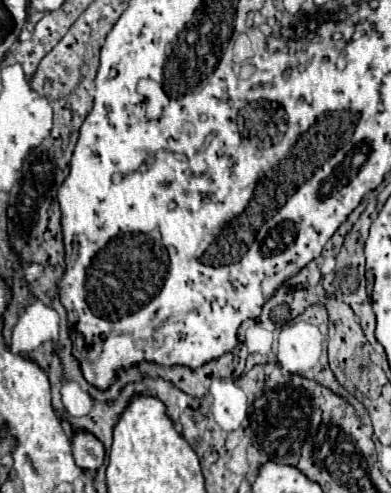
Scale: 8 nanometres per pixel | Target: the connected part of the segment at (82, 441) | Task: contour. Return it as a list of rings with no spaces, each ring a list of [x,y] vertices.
[[[74,431],[72,451],[74,451],[76,465],[82,467],[84,471],[94,473],[102,465],[104,445],[88,431]]]

